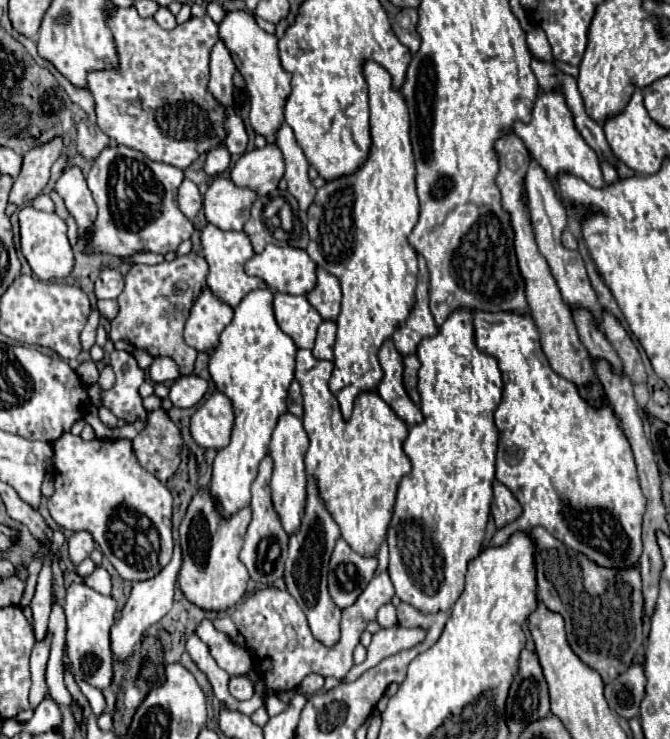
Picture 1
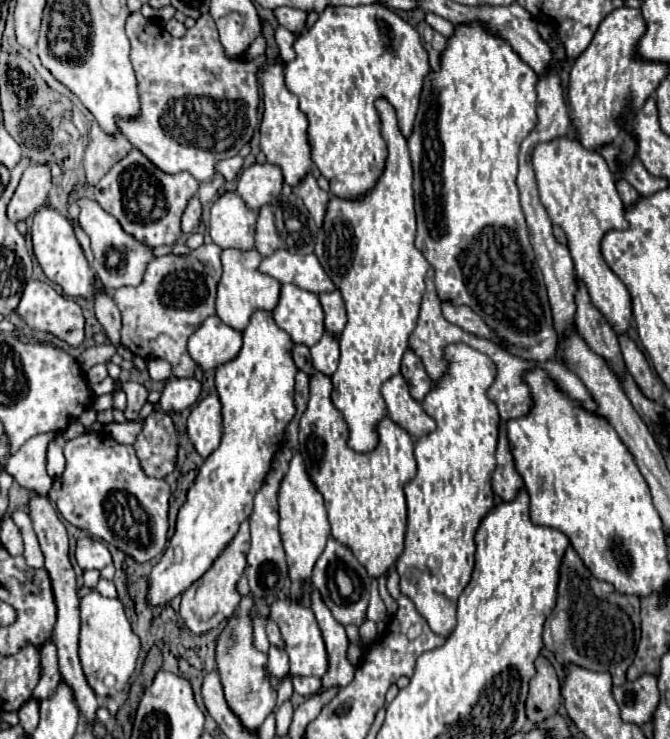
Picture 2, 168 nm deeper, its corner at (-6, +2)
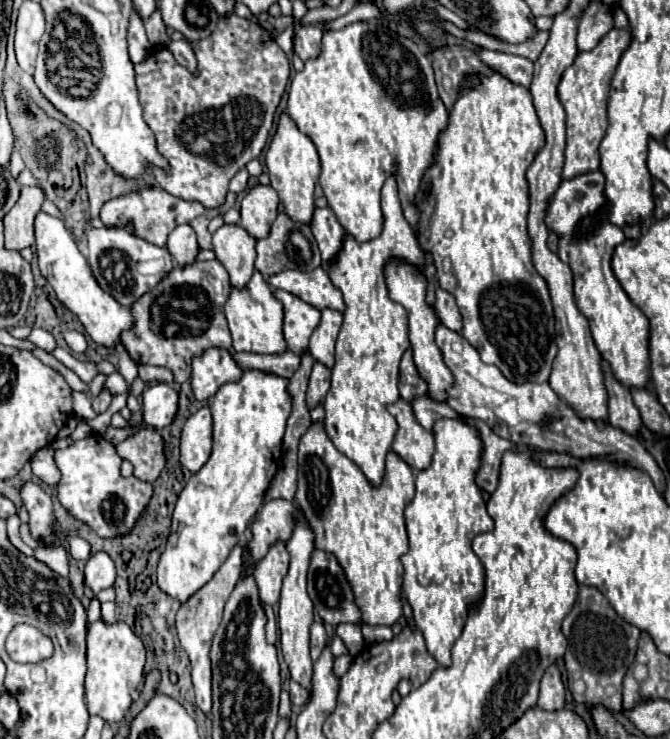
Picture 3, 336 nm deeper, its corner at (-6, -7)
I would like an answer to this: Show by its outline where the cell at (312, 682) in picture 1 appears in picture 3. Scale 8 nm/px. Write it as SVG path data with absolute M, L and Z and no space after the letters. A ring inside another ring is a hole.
M290 680L290 698L292 698L294 706L306 706L306 702L310 698L310 692L304 686L300 686L298 682Z

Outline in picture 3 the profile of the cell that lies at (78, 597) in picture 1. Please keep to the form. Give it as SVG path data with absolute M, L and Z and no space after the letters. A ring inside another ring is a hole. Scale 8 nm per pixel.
M102 618L88 624L88 672L86 672L86 704L90 714L98 714L106 722L120 722L132 704L132 692L144 682L146 650L142 640L126 622L108 624Z

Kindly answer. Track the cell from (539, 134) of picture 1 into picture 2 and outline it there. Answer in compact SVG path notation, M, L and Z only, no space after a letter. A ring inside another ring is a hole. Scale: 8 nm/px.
M560 137L538 145L532 153L540 201L548 211L552 225L562 227L568 239L568 249L574 259L576 275L584 283L592 305L604 315L616 335L624 335L632 323L632 297L628 287L614 275L600 253L602 237L612 229L626 229L624 205L616 191L614 175L604 157L596 151L584 149L570 137Z

